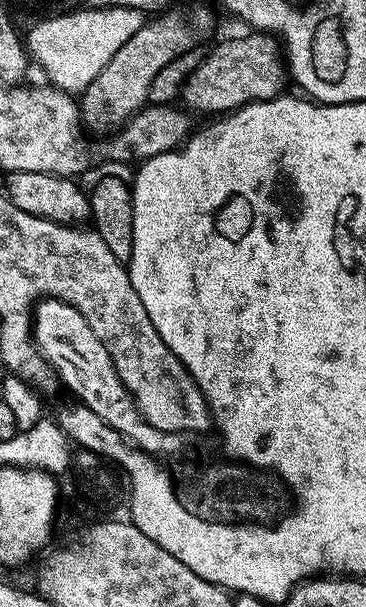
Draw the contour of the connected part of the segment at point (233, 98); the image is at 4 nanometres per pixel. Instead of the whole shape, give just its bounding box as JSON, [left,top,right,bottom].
[181,30,285,114]

